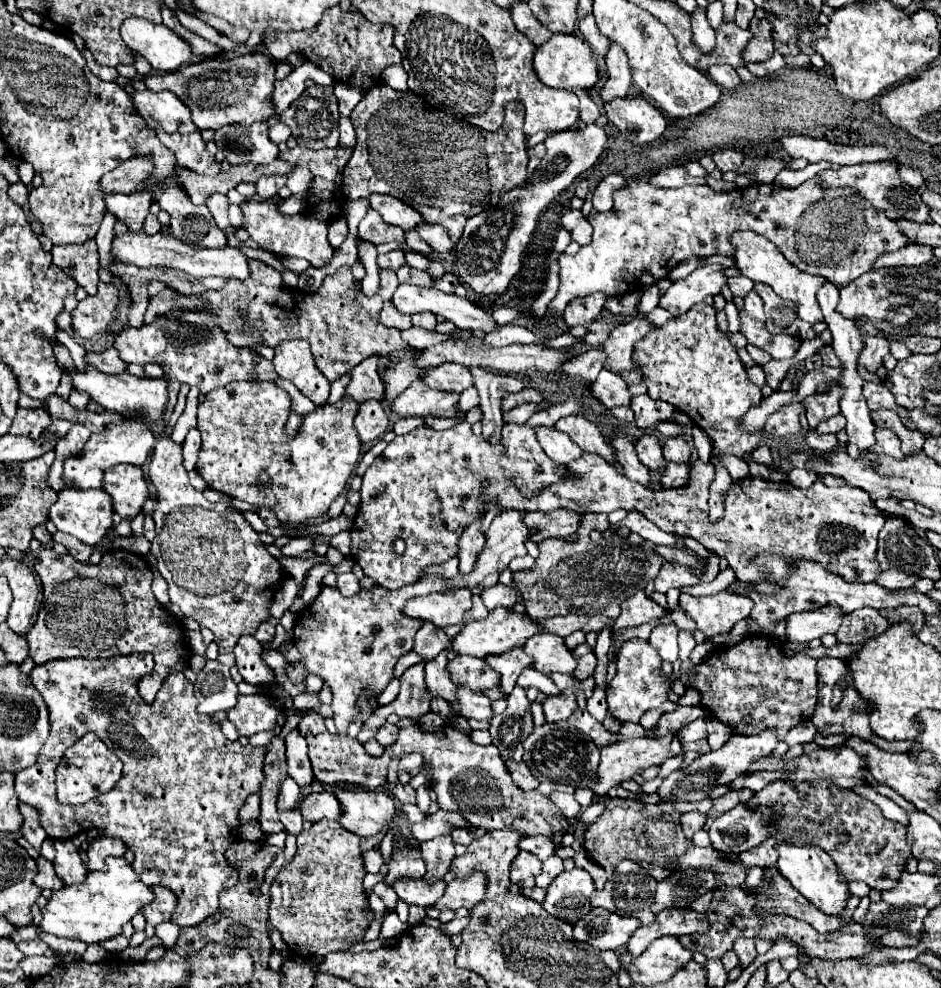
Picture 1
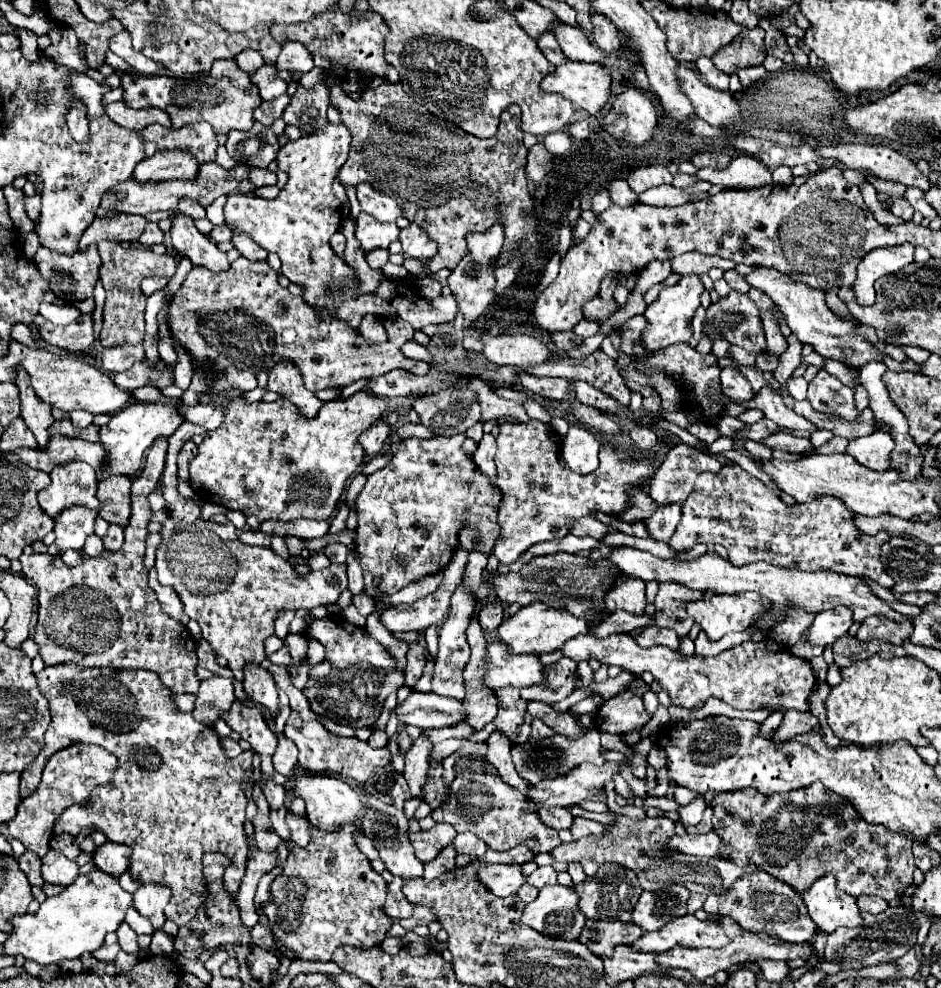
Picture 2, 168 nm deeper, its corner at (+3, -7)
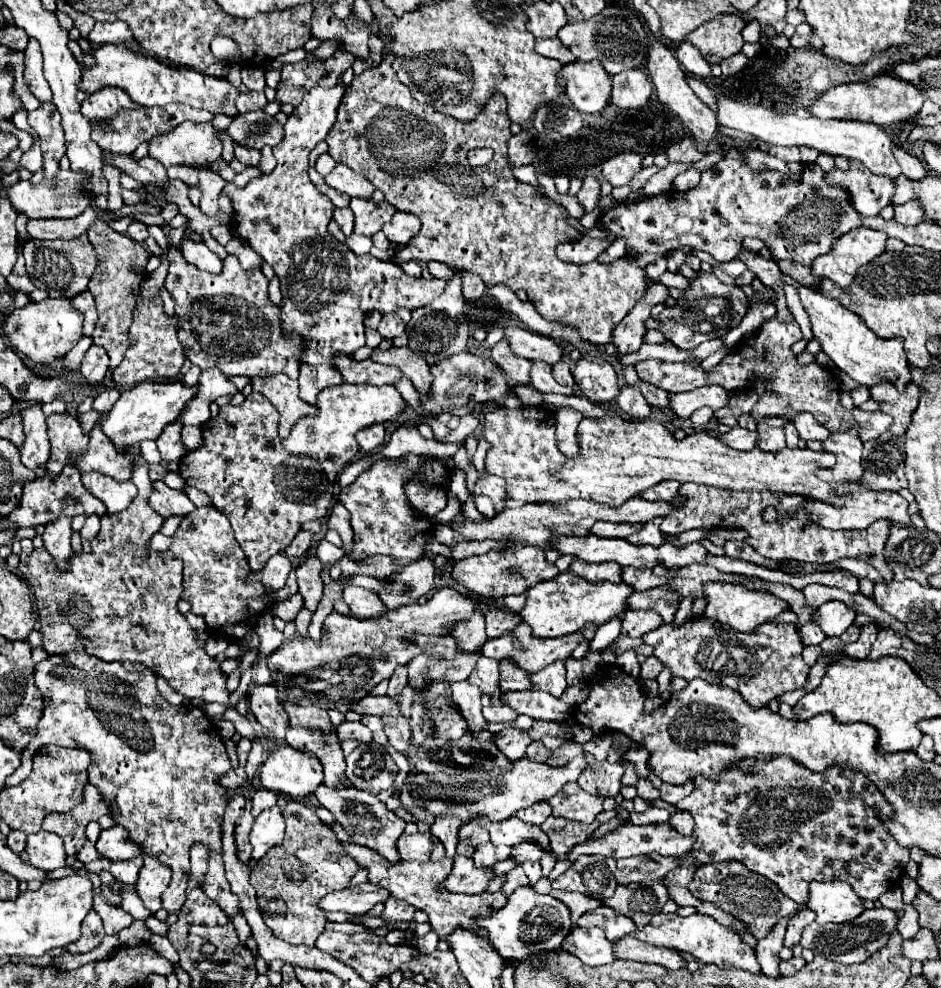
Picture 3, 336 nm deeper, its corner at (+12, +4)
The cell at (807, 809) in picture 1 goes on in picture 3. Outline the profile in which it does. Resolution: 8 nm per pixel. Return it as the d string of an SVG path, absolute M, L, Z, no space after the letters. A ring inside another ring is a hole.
M767 758L767 762L739 762L739 766L729 766L727 770L723 770L723 774L719 774L719 778L703 778L699 774L699 778L695 778L695 790L685 800L679 802L679 808L687 810L695 820L695 830L693 830L695 844L693 844L691 854L697 858L699 864L737 860L737 862L745 864L749 870L775 882L779 886L779 890L783 890L783 894L787 894L789 898L793 898L793 902L799 902L801 906L807 902L811 880L845 880L853 886L853 890L863 900L877 900L883 892L899 886L899 882L905 874L905 866L909 862L909 850L901 848L895 842L895 838L891 838L887 826L883 826L883 820L881 820L881 816L893 814L891 804L879 794L879 790L875 790L875 786L871 786L871 782L867 782L867 778L863 774L843 770L841 766L831 766L831 770L815 774L815 772L807 770L805 766L799 766L799 762L795 762L793 758Z

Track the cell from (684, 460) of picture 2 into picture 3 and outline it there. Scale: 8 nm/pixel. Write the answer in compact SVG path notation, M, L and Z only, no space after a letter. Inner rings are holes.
M667 480L667 482L659 482L659 486L651 486L641 496L649 500L671 500L677 494L679 494L679 484L675 480Z

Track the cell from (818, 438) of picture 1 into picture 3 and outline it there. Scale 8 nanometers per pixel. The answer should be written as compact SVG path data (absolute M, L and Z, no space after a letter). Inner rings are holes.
M737 426L737 428L733 428L727 434L717 434L717 438L723 444L727 444L727 446L731 446L735 450L751 450L751 448L755 448L757 432L751 432L751 430L745 430L745 428Z

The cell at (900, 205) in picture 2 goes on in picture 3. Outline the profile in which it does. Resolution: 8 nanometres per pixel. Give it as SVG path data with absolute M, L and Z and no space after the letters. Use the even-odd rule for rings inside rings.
M905 202L895 206L895 220L901 224L919 224L923 222L923 208L919 206L919 202Z

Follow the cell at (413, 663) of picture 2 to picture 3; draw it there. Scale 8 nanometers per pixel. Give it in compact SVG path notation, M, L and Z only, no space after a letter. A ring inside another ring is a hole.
M397 666L393 676L389 678L387 694L391 694L391 698L395 698L405 686L407 686L407 666Z

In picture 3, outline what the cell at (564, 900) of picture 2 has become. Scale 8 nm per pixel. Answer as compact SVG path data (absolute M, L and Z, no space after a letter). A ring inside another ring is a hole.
M521 886L507 898L507 904L499 908L495 914L475 916L475 924L487 932L491 946L505 962L515 962L519 958L517 940L525 944L533 944L539 950L559 950L563 938L571 930L571 916L567 906L557 898L537 894L533 892L531 886Z

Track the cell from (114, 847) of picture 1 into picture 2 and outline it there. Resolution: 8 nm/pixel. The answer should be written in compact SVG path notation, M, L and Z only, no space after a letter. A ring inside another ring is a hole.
M106 841L104 845L96 847L96 851L92 855L92 863L96 869L118 877L120 873L124 873L128 869L130 855L132 855L132 849L128 849L126 845Z

